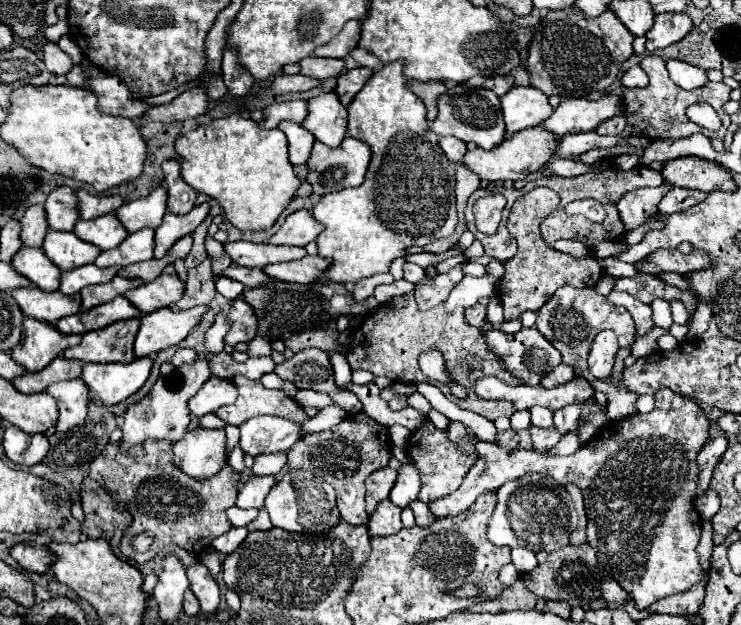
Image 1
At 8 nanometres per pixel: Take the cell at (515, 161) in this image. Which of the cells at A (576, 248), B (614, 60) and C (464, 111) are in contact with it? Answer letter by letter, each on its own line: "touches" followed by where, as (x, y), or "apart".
A: apart
B: apart
C: touches (494, 146)

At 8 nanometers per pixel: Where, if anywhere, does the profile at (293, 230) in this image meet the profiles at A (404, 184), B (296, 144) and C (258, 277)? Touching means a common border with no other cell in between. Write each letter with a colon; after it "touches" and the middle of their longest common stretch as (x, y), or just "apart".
A: touches (317, 222)
B: apart
C: apart

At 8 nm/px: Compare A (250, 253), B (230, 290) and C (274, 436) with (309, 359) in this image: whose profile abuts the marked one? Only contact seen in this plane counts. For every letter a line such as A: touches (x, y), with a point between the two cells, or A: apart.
A: apart
B: apart
C: apart

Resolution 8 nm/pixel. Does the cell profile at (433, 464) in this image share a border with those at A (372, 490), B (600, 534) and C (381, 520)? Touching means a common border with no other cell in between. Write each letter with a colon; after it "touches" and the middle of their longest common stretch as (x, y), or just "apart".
A: apart
B: touches (459, 485)
C: apart

